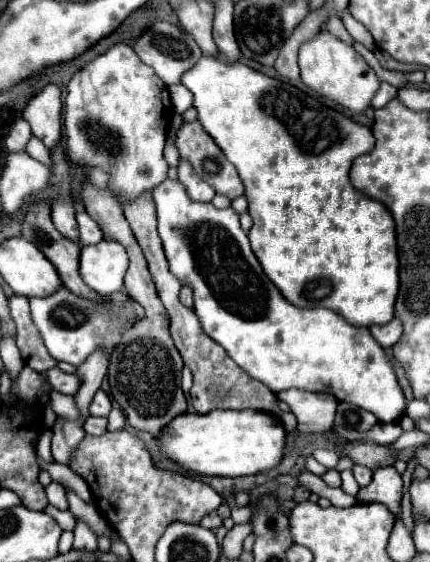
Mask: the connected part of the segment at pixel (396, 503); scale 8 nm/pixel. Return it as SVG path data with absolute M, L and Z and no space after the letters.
M381 467L381 469L375 469L373 481L367 487L359 489L357 501L383 503L393 513L393 517L399 519L401 489L403 489L403 481L401 481L401 475L395 471L395 467Z

